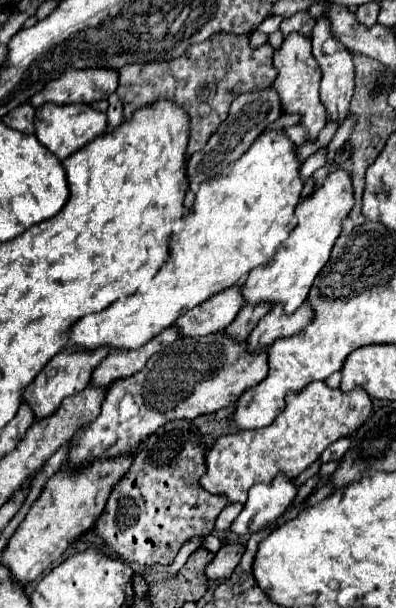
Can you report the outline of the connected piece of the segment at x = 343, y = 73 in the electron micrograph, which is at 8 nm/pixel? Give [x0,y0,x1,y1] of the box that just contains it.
[312,16,354,120]

